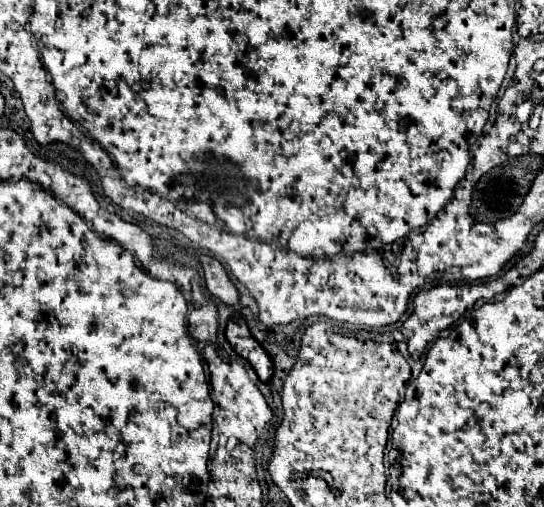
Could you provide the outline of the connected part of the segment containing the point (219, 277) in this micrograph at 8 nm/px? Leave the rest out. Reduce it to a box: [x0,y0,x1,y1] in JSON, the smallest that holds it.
[199,255,239,305]

